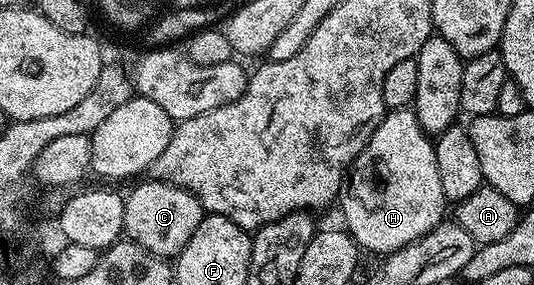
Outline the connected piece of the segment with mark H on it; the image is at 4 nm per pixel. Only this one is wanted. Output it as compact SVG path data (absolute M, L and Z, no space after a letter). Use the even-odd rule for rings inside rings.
M389 109L379 121L375 133L367 145L355 157L347 172L343 190L339 196L339 208L345 214L347 228L358 248L388 253L398 251L417 242L446 218L447 200L443 185L439 185L439 165L435 165L435 143L426 135L417 114L412 109Z

